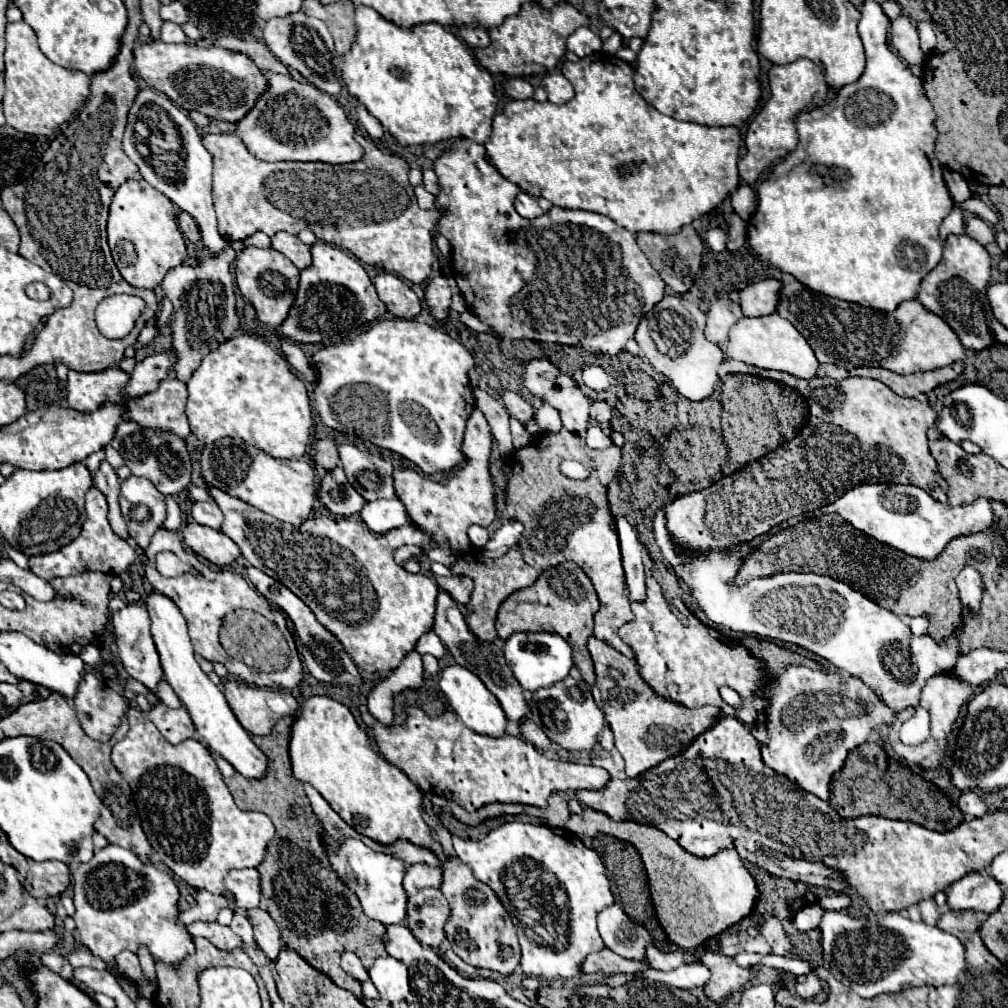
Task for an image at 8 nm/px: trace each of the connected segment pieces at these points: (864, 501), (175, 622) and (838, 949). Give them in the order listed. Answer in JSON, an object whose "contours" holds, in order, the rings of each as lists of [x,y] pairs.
{"contours":[[[[894,483],[856,485],[834,503],[822,507],[822,513],[838,513],[858,531],[870,531],[870,537],[878,537],[878,541],[886,541],[890,547],[920,559],[934,559],[950,539],[966,533],[978,533],[992,525],[992,509],[988,499],[976,499],[970,505],[950,507],[948,503],[934,501],[916,485]]],[[[156,591],[148,597],[146,609],[152,619],[152,637],[154,637],[158,653],[160,653],[164,677],[172,685],[172,689],[176,691],[176,695],[180,697],[184,707],[188,709],[190,717],[196,725],[200,741],[204,745],[208,745],[210,751],[224,757],[246,779],[264,779],[268,773],[268,757],[254,745],[250,733],[240,725],[240,721],[232,713],[226,697],[218,689],[218,685],[214,685],[208,679],[208,675],[200,669],[200,665],[194,657],[194,651],[192,651],[188,625],[186,625],[184,615],[180,613],[180,609],[168,597],[164,597],[162,593],[156,593]]],[[[826,911],[820,923],[822,931],[822,949],[824,949],[824,967],[832,971],[832,975],[842,981],[846,987],[856,991],[860,997],[876,997],[892,991],[906,991],[912,987],[940,987],[940,985],[956,985],[958,977],[966,971],[966,947],[958,937],[946,933],[938,927],[926,925],[924,921],[912,921],[902,917],[900,913],[886,913],[878,919],[854,919],[840,911]]]]}

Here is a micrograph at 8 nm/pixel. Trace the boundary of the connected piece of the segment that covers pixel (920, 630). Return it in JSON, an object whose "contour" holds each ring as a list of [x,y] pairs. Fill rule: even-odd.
{"contour":[[[910,617],[908,619],[908,627],[912,629],[914,635],[926,635],[928,633],[928,625],[930,625],[930,617]]]}

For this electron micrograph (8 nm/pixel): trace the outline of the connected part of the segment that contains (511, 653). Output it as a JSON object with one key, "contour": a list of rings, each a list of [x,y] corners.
{"contour":[[[514,633],[504,645],[504,657],[522,689],[528,691],[550,687],[562,681],[574,665],[570,645],[560,635],[554,633]]]}

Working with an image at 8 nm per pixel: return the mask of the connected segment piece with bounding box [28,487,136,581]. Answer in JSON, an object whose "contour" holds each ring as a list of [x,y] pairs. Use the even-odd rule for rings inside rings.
{"contour":[[[92,487],[86,493],[86,515],[88,517],[86,517],[86,523],[82,525],[82,533],[72,543],[64,545],[64,549],[58,549],[56,553],[44,553],[40,557],[28,557],[28,565],[34,575],[46,581],[50,581],[52,577],[68,577],[68,575],[78,575],[86,571],[104,571],[110,575],[120,575],[134,563],[136,553],[124,539],[112,533],[106,519],[108,515],[106,497],[96,487]]]}

